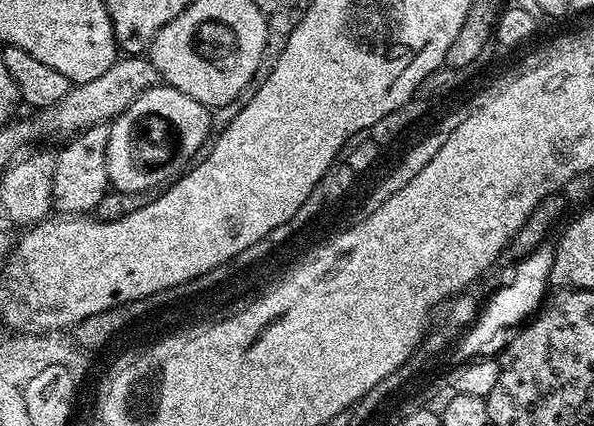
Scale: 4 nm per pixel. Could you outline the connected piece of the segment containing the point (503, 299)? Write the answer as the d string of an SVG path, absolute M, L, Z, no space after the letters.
M551 240L541 242L535 252L528 254L523 261L514 265L508 280L502 283L500 289L496 290L492 297L486 299L478 313L477 320L457 340L451 352L454 363L463 364L474 358L492 355L494 351L489 344L499 332L522 325L542 307L545 292L551 284L549 278L555 258L555 246L556 243Z

